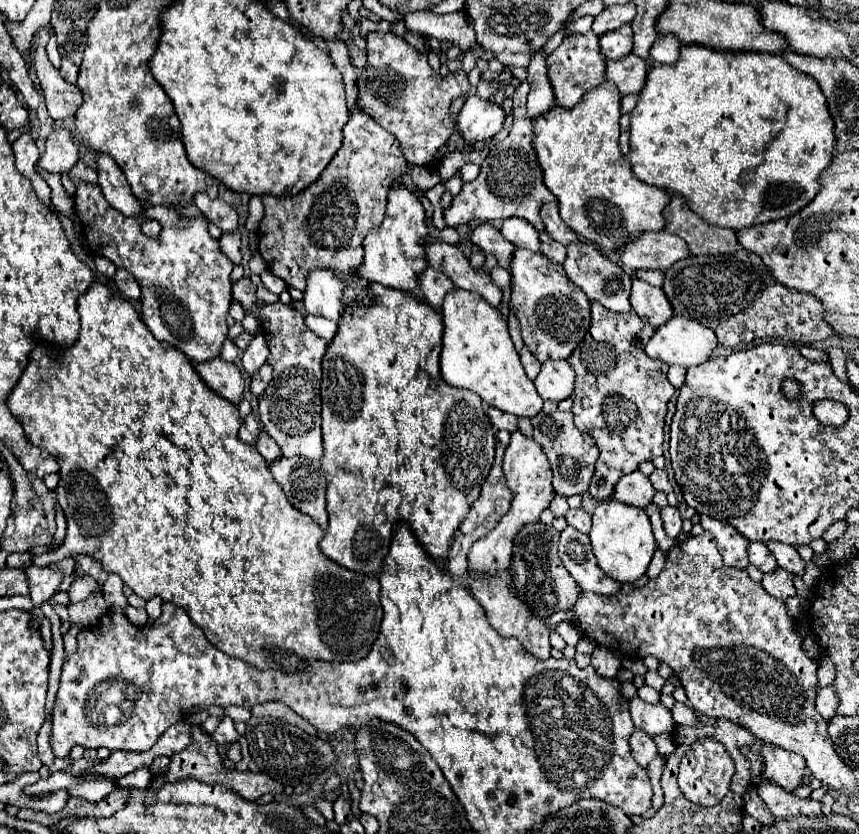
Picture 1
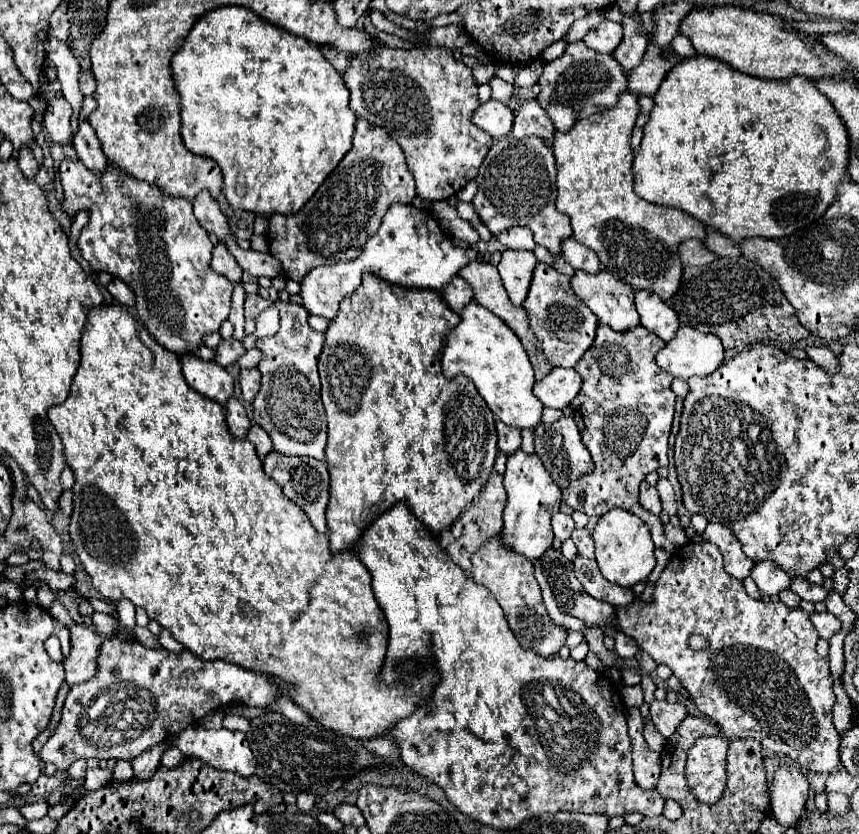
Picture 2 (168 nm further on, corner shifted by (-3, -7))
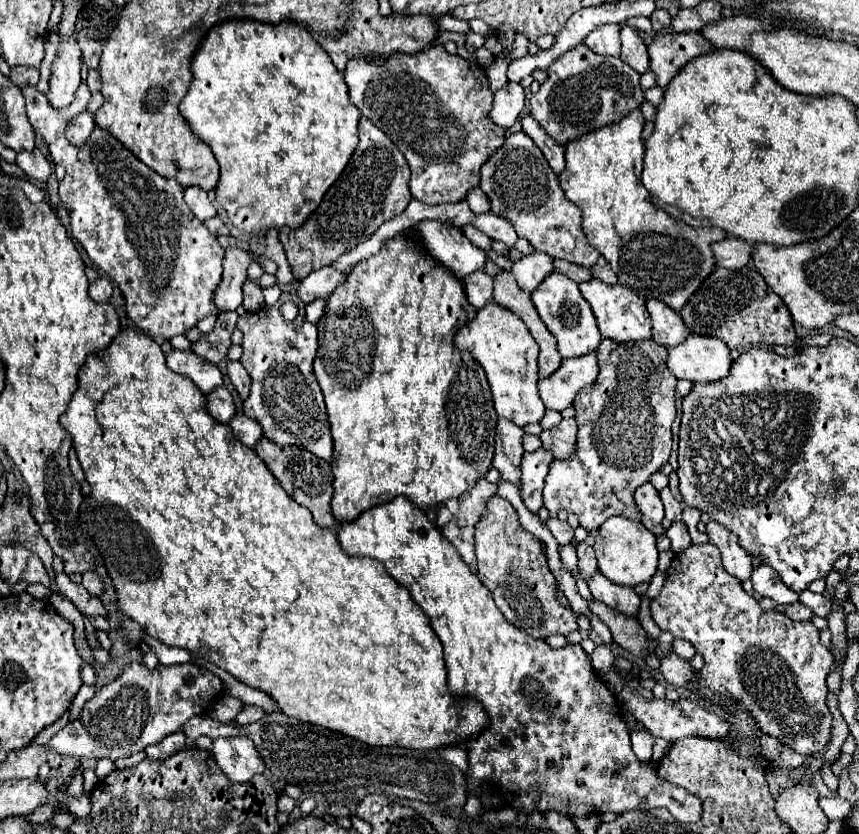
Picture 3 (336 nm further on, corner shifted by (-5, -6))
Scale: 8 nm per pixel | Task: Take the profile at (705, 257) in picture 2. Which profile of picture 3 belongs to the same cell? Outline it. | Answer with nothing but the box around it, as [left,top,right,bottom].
[712,237,752,269]

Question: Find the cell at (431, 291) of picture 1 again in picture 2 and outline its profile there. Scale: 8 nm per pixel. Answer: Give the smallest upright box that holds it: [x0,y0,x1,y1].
[442,276,474,314]

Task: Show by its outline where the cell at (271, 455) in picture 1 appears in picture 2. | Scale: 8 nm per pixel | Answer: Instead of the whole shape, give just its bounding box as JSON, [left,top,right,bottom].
[246,424,272,460]

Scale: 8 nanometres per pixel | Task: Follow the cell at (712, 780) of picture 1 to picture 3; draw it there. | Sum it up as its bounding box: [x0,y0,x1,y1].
[650,543,832,755]

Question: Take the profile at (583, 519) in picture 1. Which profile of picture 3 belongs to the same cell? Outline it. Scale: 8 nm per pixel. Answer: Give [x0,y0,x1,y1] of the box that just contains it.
[576,541,598,579]

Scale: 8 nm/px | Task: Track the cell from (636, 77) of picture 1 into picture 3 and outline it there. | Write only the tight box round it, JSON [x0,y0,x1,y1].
[648,33,712,89]

